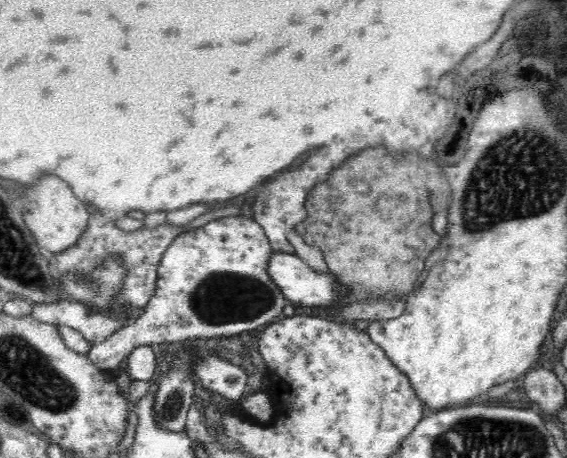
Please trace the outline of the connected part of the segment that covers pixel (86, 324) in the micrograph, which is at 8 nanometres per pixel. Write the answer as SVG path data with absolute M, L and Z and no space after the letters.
M70 299L58 300L56 303L32 305L31 314L39 322L59 325L68 325L82 333L92 345L106 341L113 333L122 329L129 317L106 316L94 312L94 308L82 302Z

